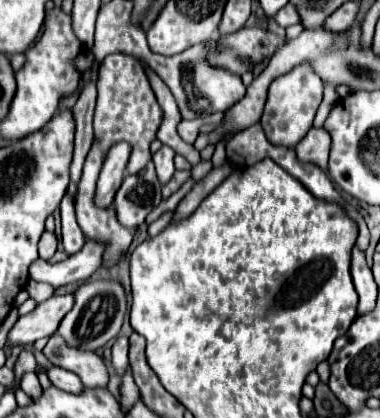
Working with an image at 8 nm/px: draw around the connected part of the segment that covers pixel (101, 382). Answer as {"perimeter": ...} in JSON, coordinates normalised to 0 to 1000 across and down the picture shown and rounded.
{"perimeter":[[[132,804],[121,833],[111,837],[116,852],[158,880],[174,880],[216,904],[232,928],[258,928],[284,919],[284,885],[258,842],[216,842],[211,833],[184,833],[163,804]]]}

